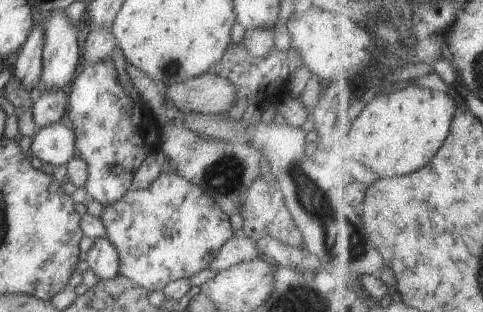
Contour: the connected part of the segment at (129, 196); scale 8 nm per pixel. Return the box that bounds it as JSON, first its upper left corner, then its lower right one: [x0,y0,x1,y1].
[98,161,241,293]

